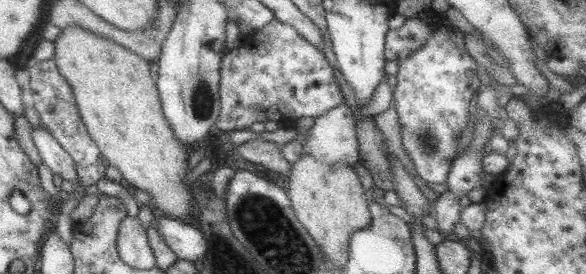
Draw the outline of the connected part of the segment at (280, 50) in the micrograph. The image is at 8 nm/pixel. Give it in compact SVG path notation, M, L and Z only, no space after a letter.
M274 18L268 24L265 24L261 29L254 30L254 46L242 46L230 49L230 52L226 52L226 56L222 57L221 64L221 80L220 80L220 95L221 95L221 112L218 120L216 120L216 126L218 129L224 132L232 132L238 129L248 129L254 122L266 123L272 120L299 120L300 118L318 118L318 116L324 116L328 110L332 110L339 106L342 102L343 95L340 88L336 83L334 70L330 67L330 63L326 59L324 53L319 48L316 48L311 42L308 42L293 26L280 22Z

